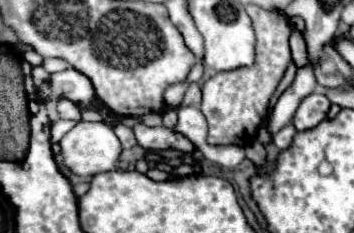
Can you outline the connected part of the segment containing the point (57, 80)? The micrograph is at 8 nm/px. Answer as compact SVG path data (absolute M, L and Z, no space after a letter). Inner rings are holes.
M73 67L61 71L61 73L51 73L45 83L37 85L37 97L43 103L47 103L47 101L57 103L61 99L67 99L67 101L75 103L79 109L99 111L99 101L97 101L95 89L91 85L91 79Z

